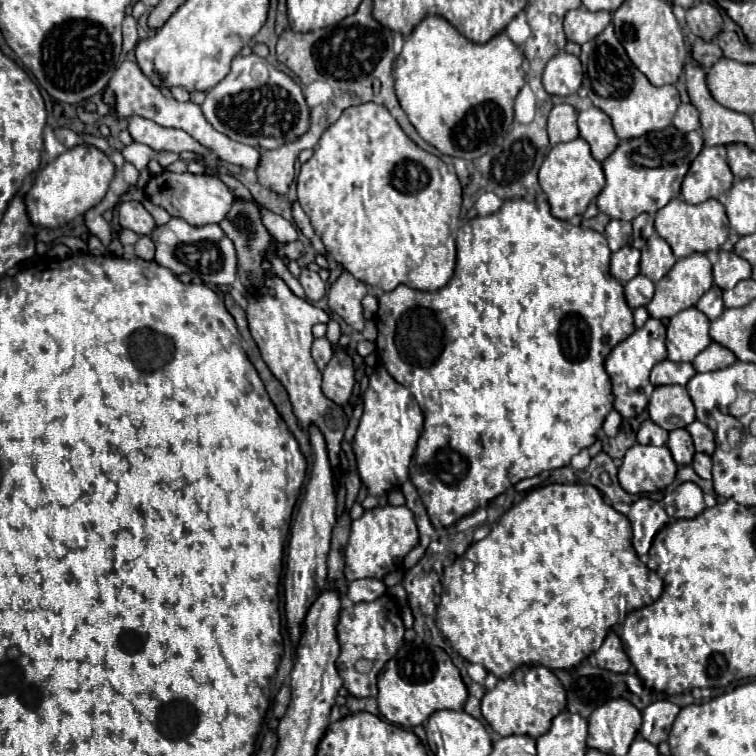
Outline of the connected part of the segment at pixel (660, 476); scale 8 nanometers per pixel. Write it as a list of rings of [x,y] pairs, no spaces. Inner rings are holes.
[[[635,444],[627,450],[619,466],[619,484],[629,494],[649,494],[665,490],[677,472],[677,464],[667,446]]]

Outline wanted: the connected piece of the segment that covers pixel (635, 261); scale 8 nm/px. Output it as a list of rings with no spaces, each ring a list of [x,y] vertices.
[[[623,246],[611,256],[611,274],[619,282],[629,282],[639,274],[639,250],[633,246]]]

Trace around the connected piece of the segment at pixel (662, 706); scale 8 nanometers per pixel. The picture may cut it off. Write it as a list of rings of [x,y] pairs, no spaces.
[[[659,700],[659,702],[649,704],[643,710],[643,726],[639,730],[641,736],[655,746],[659,742],[665,742],[669,738],[671,724],[675,722],[679,710],[681,708],[669,700]]]

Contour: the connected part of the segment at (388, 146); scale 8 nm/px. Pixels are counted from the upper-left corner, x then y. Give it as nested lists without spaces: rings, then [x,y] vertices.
[[[365,102],[365,104],[359,104],[359,106],[351,106],[351,108],[347,108],[341,114],[341,118],[335,124],[327,126],[325,132],[321,134],[321,140],[315,146],[313,156],[307,162],[301,164],[301,170],[299,170],[295,182],[297,182],[297,200],[299,200],[301,208],[307,210],[307,216],[311,220],[311,226],[313,226],[315,234],[323,240],[325,252],[337,264],[341,264],[349,274],[353,274],[359,282],[377,286],[381,290],[395,290],[399,284],[407,284],[409,288],[415,288],[415,290],[433,292],[433,290],[443,288],[449,282],[449,278],[453,276],[456,264],[456,234],[464,222],[460,218],[463,194],[462,185],[457,180],[457,174],[443,160],[439,160],[437,156],[421,150],[403,132],[399,122],[387,112],[387,108],[383,108],[381,104]]]

